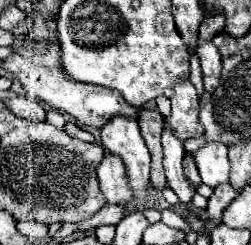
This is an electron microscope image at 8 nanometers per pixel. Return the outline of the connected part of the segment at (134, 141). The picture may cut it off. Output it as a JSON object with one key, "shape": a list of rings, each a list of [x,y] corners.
{"shape":[[[114,117],[102,129],[102,145],[118,155],[128,173],[128,183],[134,193],[134,199],[140,205],[146,205],[148,185],[150,185],[150,151],[140,135],[138,121],[132,117]]]}

